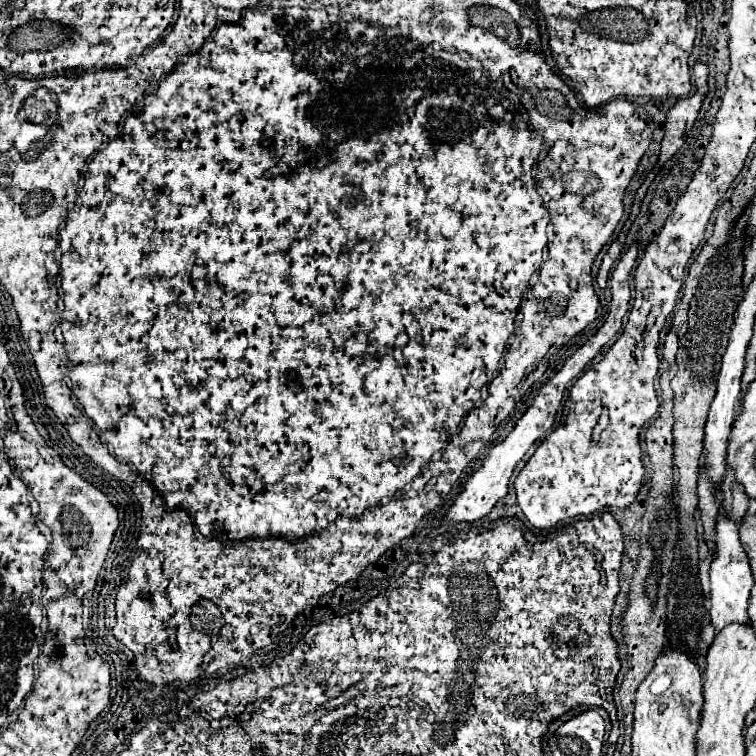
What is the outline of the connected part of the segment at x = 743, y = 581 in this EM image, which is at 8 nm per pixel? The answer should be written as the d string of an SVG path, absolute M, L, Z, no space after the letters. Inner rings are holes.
M719 513L717 517L717 549L715 549L715 557L711 563L711 625L715 627L715 633L719 633L725 625L731 623L745 623L749 625L749 615L747 615L747 607L749 607L749 597L751 597L751 587L753 587L755 579L751 575L751 567L749 567L749 559L739 543L739 531L737 525L733 521L729 521L723 513Z

